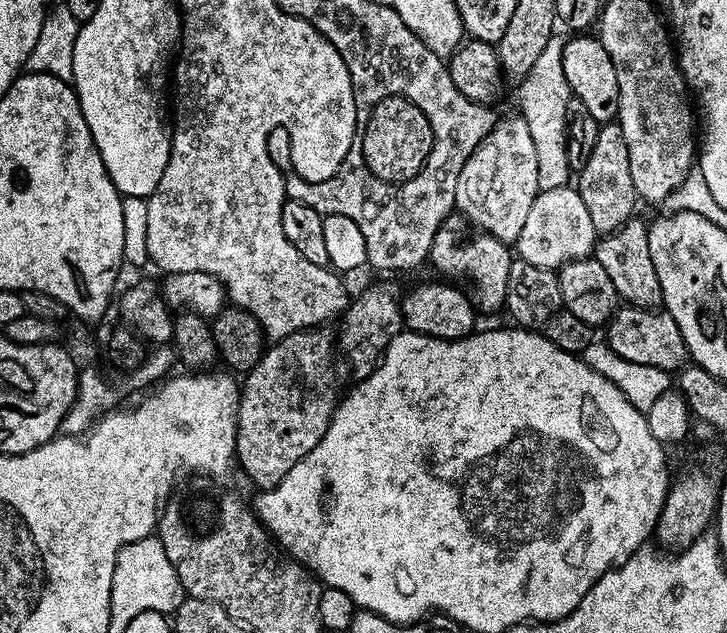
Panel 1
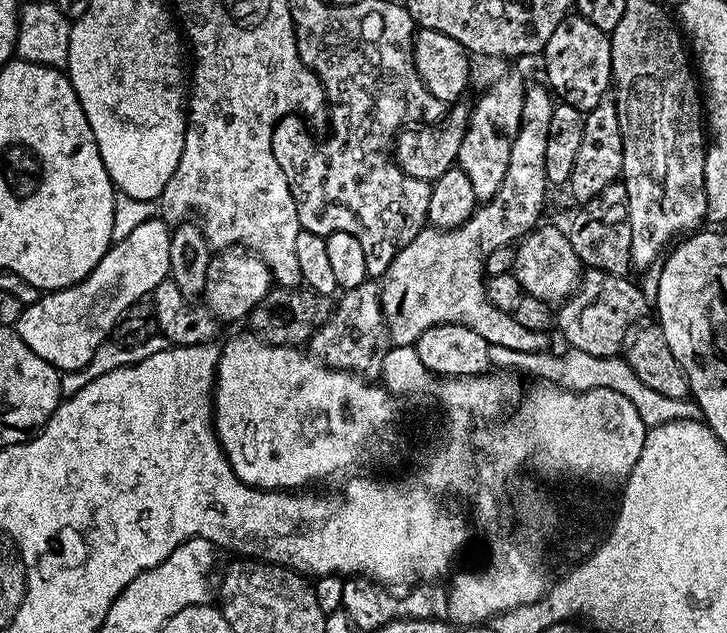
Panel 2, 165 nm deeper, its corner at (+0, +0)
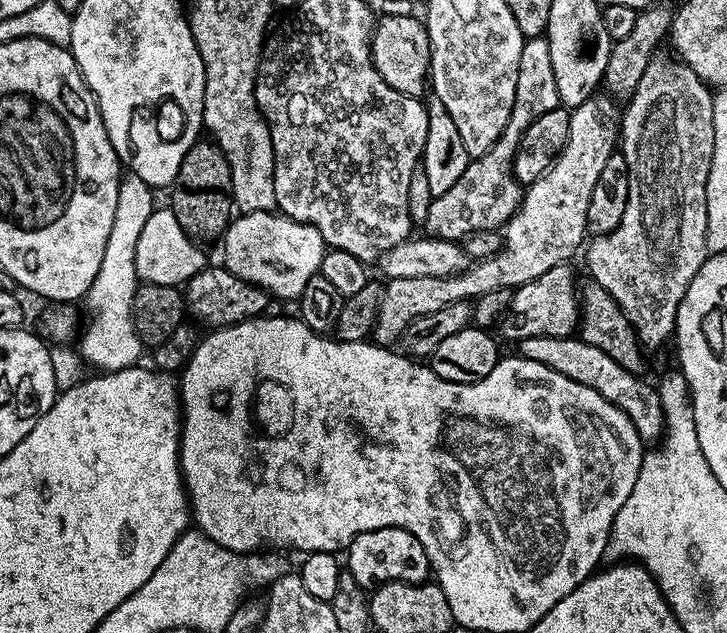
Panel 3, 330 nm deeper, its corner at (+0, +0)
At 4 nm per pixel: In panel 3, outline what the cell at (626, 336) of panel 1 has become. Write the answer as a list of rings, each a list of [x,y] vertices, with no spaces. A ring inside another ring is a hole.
[[[571,263],[554,266],[536,280],[531,280],[515,289],[507,310],[498,321],[499,335],[519,342],[535,336],[571,336],[580,323],[578,303],[578,279],[572,273]]]

